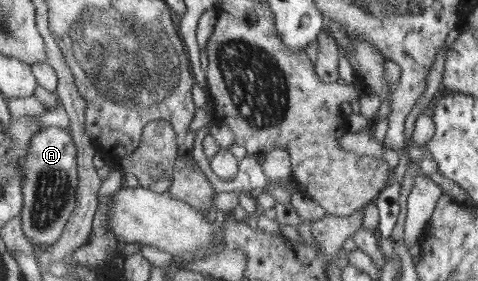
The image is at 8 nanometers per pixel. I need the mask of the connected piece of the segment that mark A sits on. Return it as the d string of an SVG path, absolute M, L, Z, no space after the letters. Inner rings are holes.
M59 127L43 128L29 140L28 152L22 161L23 207L20 217L23 233L31 243L53 245L73 213L78 162L75 144L69 133Z

